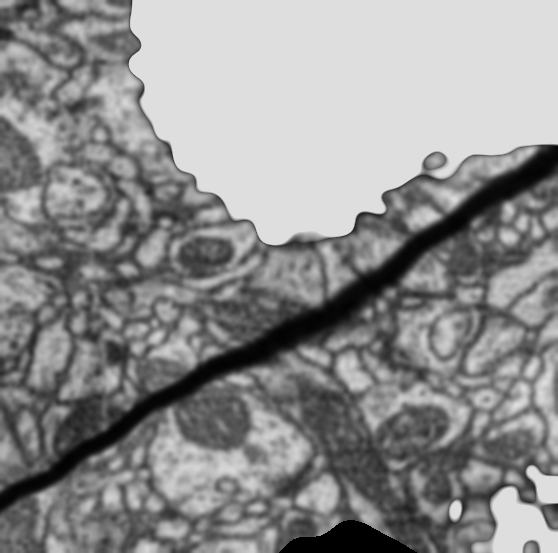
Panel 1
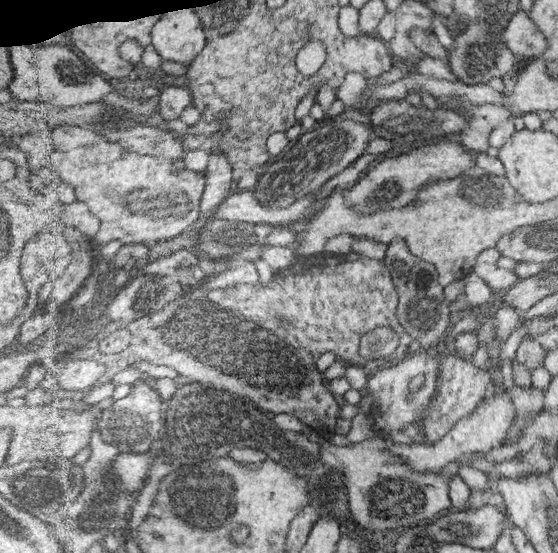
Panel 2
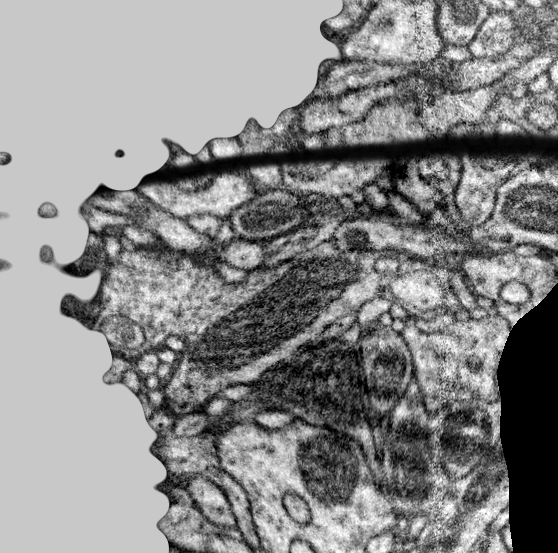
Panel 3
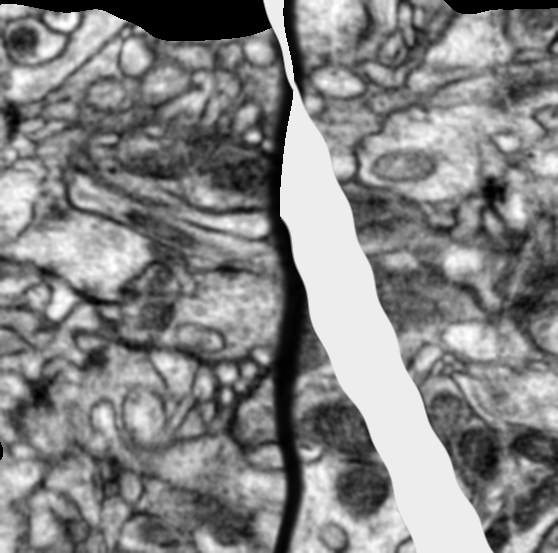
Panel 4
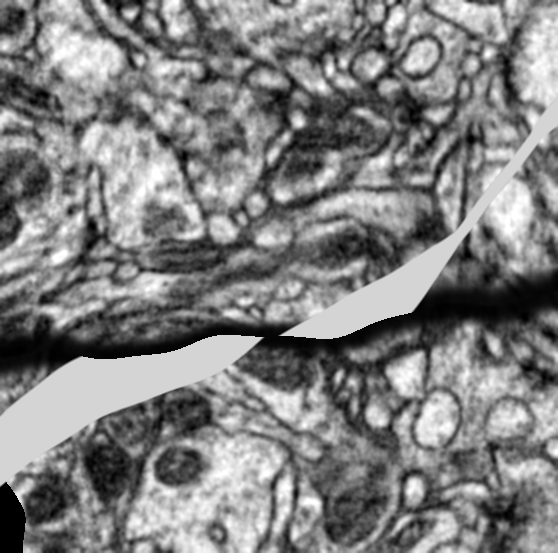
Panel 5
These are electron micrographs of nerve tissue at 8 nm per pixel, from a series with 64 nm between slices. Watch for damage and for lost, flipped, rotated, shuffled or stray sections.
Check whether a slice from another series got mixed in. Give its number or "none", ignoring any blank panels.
none

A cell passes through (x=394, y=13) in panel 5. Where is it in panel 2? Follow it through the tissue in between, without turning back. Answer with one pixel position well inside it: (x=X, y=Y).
(x=387, y=28)

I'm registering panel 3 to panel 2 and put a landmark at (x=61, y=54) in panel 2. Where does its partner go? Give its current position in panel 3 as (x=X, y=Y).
(x=390, y=0)

